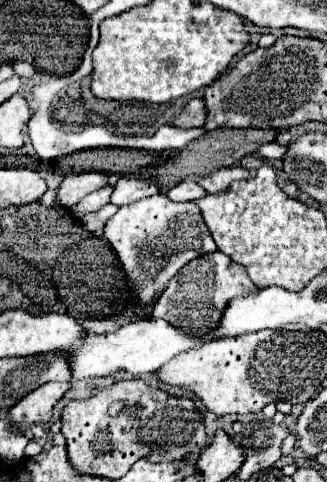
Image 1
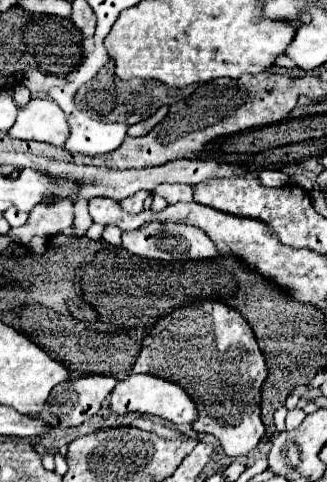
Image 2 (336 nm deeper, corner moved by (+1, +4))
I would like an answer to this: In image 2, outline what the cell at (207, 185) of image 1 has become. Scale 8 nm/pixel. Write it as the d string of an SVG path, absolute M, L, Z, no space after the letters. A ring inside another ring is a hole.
M159 185L153 189L153 195L161 195L169 205L179 201L193 201L193 187L191 185Z

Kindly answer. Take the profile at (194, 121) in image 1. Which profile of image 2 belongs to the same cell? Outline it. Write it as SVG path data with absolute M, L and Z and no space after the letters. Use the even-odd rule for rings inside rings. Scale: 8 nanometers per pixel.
M161 107L161 109L159 109L155 115L151 115L149 119L131 125L131 127L127 129L127 135L129 135L129 137L141 137L141 135L147 135L147 133L149 133L149 131L151 131L165 115L167 115L167 107Z

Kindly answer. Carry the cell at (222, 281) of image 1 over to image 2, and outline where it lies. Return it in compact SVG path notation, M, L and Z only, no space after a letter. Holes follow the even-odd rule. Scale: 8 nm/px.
M221 301L193 303L159 319L143 339L133 373L159 375L181 385L197 405L193 429L215 435L229 457L249 453L265 435L261 423L261 385L269 373L265 357L247 321Z

